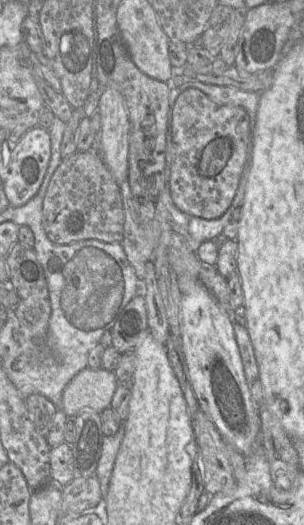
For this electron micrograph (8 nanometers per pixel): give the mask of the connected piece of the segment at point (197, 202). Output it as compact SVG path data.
M196 88L182 92L173 110L173 161L169 184L175 206L189 216L220 218L233 202L250 150L250 118L244 108L218 105Z

